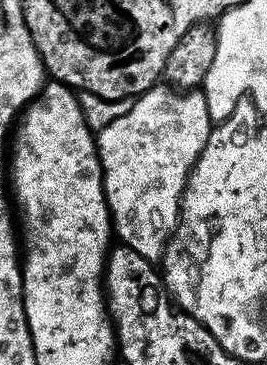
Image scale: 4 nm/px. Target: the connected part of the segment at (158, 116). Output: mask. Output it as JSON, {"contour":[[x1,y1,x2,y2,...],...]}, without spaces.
{"contour":[[156,86,138,97,127,114,122,114,97,132,107,209,111,211,111,227,120,245,127,245,149,261,162,261,163,251,179,224,181,201,188,191,187,179,192,179,200,163,199,155,211,140,211,127,213,121,202,90]]}

